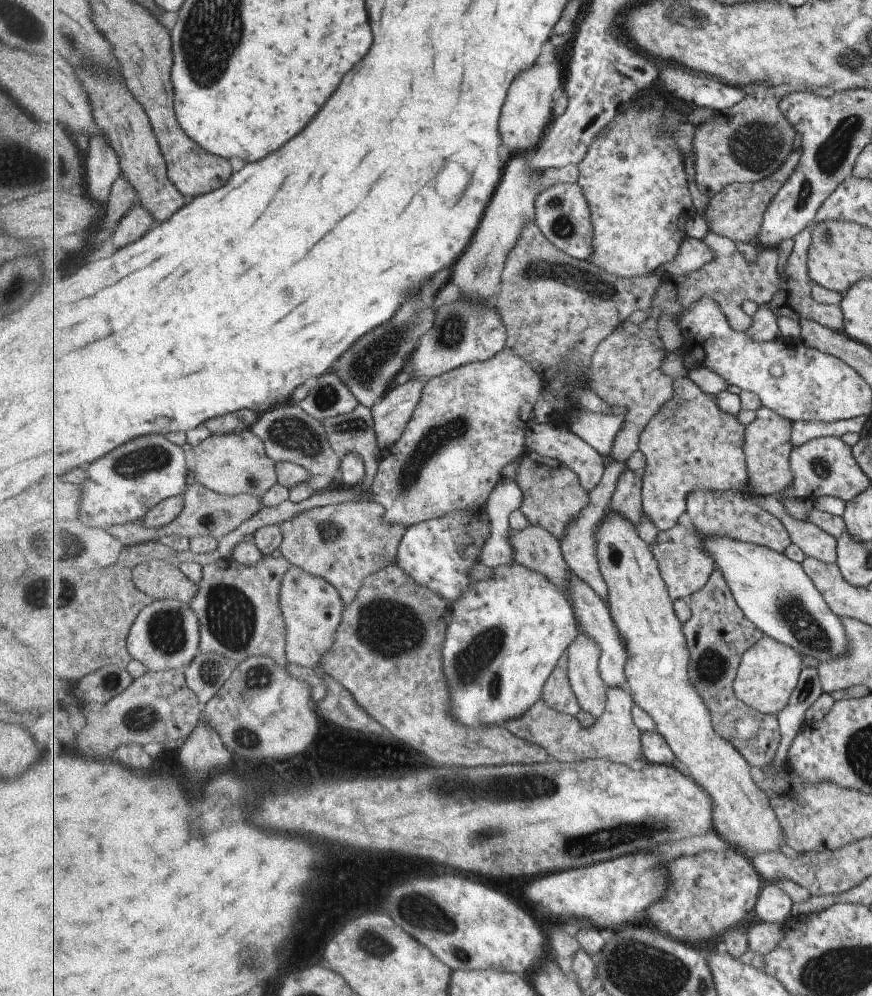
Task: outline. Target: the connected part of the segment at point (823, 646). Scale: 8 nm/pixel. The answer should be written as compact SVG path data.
M699 532L698 535L702 538L702 546L704 547L704 550L710 555L712 559L714 559L719 570L721 570L721 572L725 575L729 588L732 590L738 605L744 610L747 618L751 619L766 635L769 635L771 638L774 638L779 642L785 643L787 646L791 646L792 649L799 651L803 656L809 655L815 657L818 660L818 664L828 661L831 657L836 657L837 655L846 653L847 636L845 636L845 630L843 628L843 622L841 621L841 618L826 605L819 590L817 590L814 583L811 582L810 575L800 562L791 560L791 558L789 558L785 553L780 553L779 551L776 551L775 549L769 548L765 545L761 546L761 544L750 543L725 535L704 535L701 532Z

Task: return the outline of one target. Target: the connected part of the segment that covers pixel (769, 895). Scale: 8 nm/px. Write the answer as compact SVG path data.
M765 885L756 906L756 914L762 922L783 926L792 917L793 902L782 888Z

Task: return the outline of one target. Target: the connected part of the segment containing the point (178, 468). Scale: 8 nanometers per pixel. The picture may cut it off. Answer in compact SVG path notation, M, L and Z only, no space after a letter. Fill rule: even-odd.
M165 436L137 438L87 466L88 478L81 484L80 520L85 525L102 529L141 521L155 505L184 494L188 486L187 472L191 467L190 451L186 446L175 445Z

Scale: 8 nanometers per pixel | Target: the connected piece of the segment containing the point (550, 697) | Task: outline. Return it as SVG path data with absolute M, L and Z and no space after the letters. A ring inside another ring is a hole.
M566 652L555 667L554 672L551 673L549 680L547 680L541 700L559 713L577 717L582 711L582 706L575 694L574 687L570 683L568 664L569 656Z

